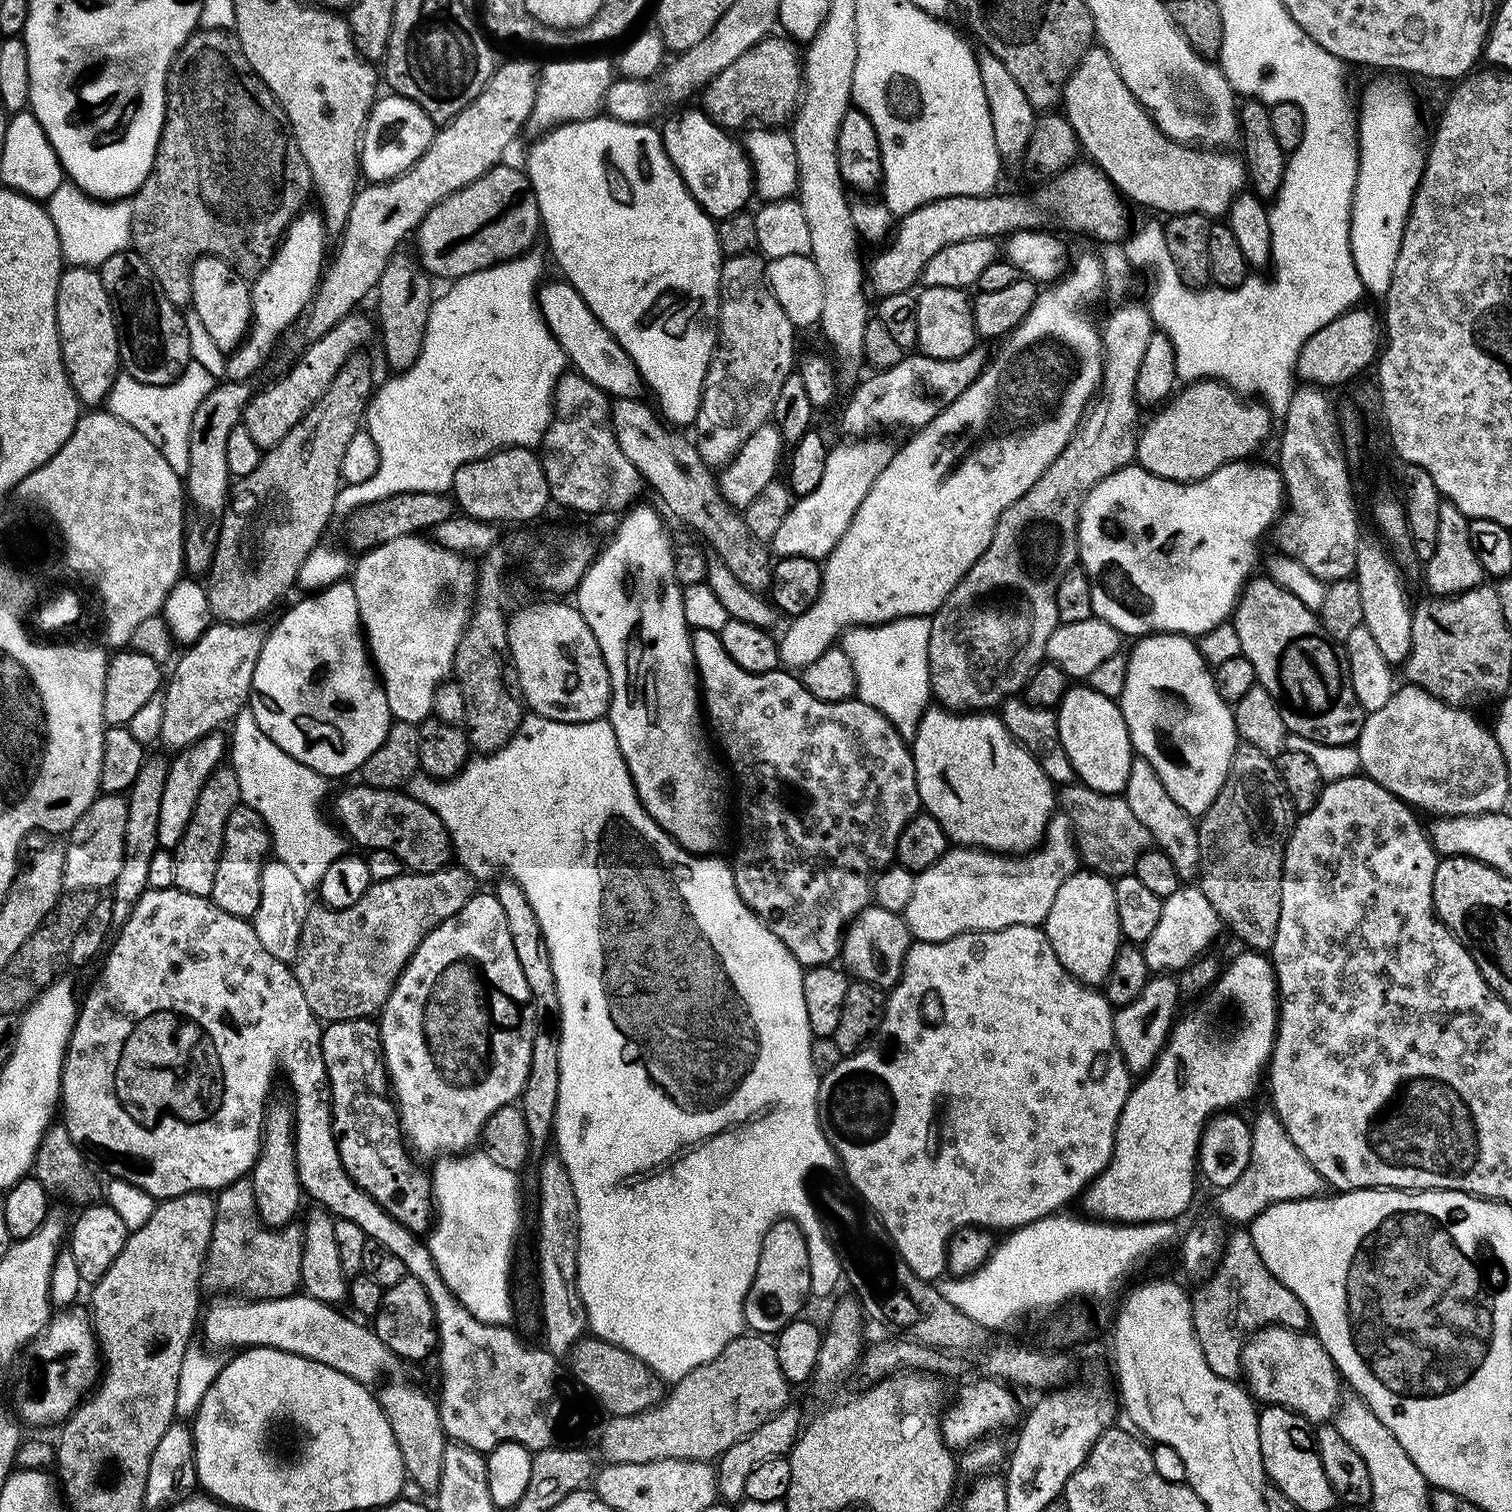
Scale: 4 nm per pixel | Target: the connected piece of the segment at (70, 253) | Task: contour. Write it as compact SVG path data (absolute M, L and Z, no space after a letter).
M66 182L46 201L54 230L58 230L61 257L71 267L99 269L114 254L132 242L132 206L127 199L105 202L90 197L77 184Z

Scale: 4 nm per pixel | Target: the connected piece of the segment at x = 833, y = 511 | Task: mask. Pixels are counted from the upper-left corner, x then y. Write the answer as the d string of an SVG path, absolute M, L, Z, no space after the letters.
M858 438L844 442L848 444L833 445L829 449L825 473L822 474L817 489L806 496L799 497L791 505L782 525L770 541L771 551L777 557L808 557L820 562L827 559L829 554L833 552L834 546L841 541L842 535L849 528L849 524L853 520L854 514L857 513L859 506L861 506L863 498L866 498L866 494L870 492L870 487L877 481L878 475L886 468L892 457L894 451L892 446L889 446L886 442L872 439L876 438Z

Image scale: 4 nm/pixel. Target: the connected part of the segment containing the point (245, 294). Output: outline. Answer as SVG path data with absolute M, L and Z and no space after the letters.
M200 256L192 264L190 277L192 297L190 308L196 311L208 340L223 354L231 353L248 334L252 323L252 294L250 284L235 267L217 256Z

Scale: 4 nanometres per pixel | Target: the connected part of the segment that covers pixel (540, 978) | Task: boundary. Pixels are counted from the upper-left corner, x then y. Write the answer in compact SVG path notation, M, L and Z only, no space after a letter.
M509 876L502 877L494 888L494 895L502 903L502 910L506 915L506 926L509 927L511 941L514 942L514 952L521 963L522 974L529 983L532 1005L538 1019L535 1028L534 1045L531 1046L530 1074L520 1099L520 1107L525 1118L525 1126L529 1141L540 1144L549 1141L553 1126L558 1092L558 1054L560 1053L559 1037L555 1027L544 1018L555 1019L559 1015L560 1003L558 1002L557 984L554 982L553 968L550 966L549 952L546 950L541 926L530 906L525 892L518 886L516 880Z

